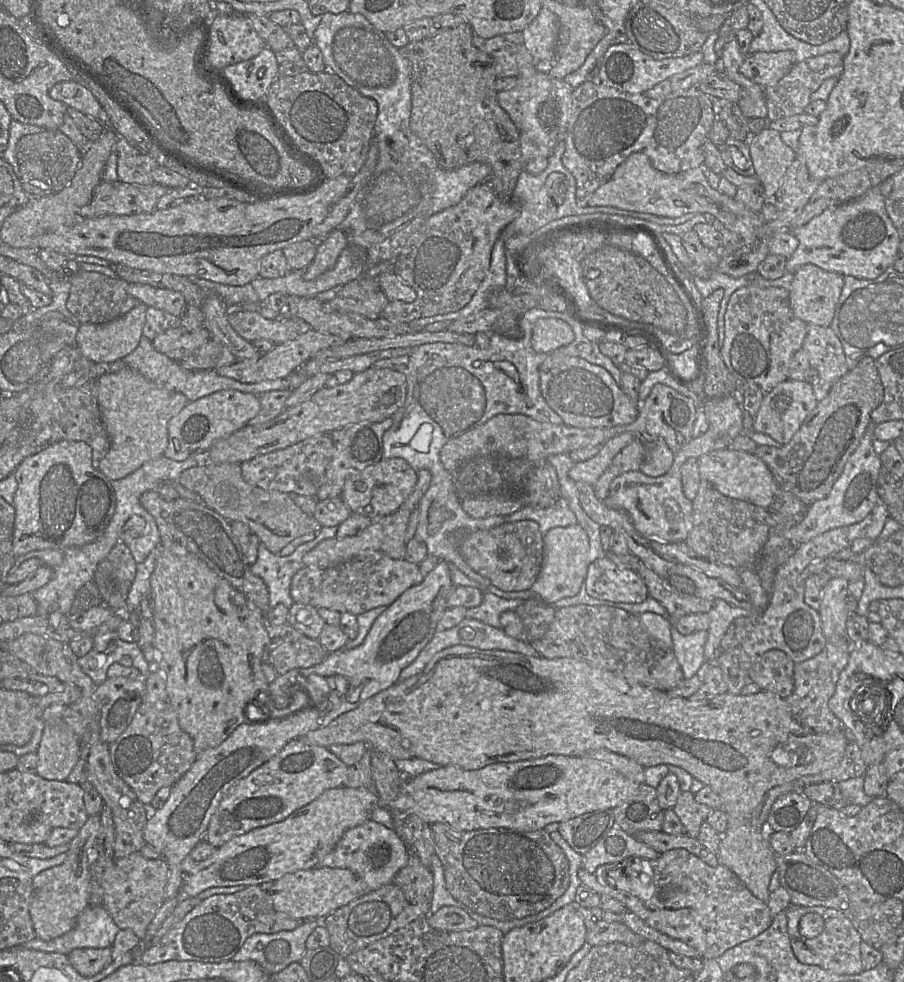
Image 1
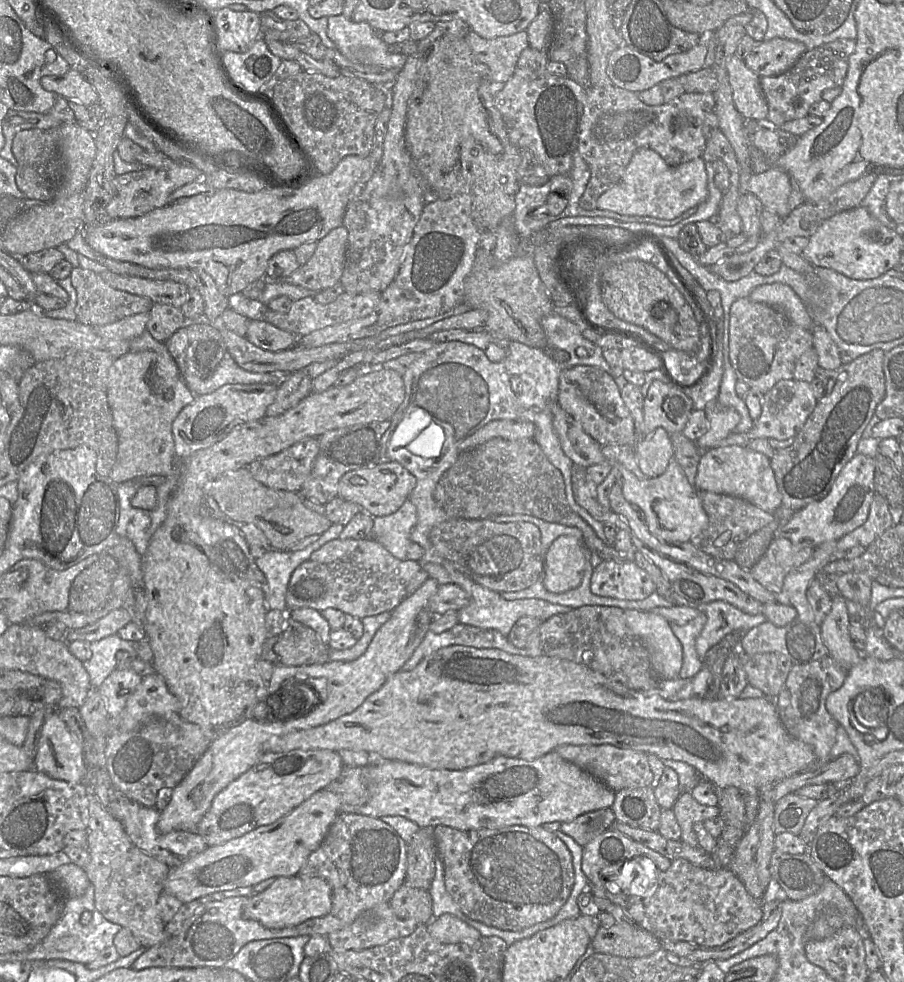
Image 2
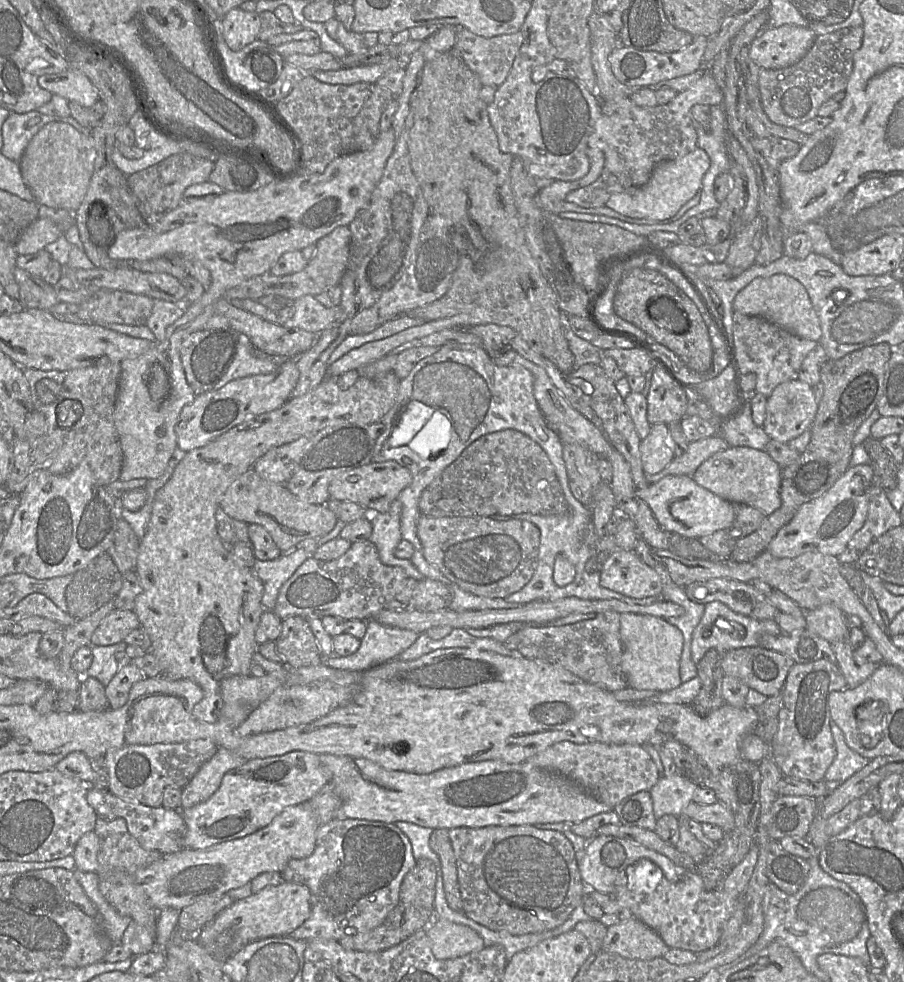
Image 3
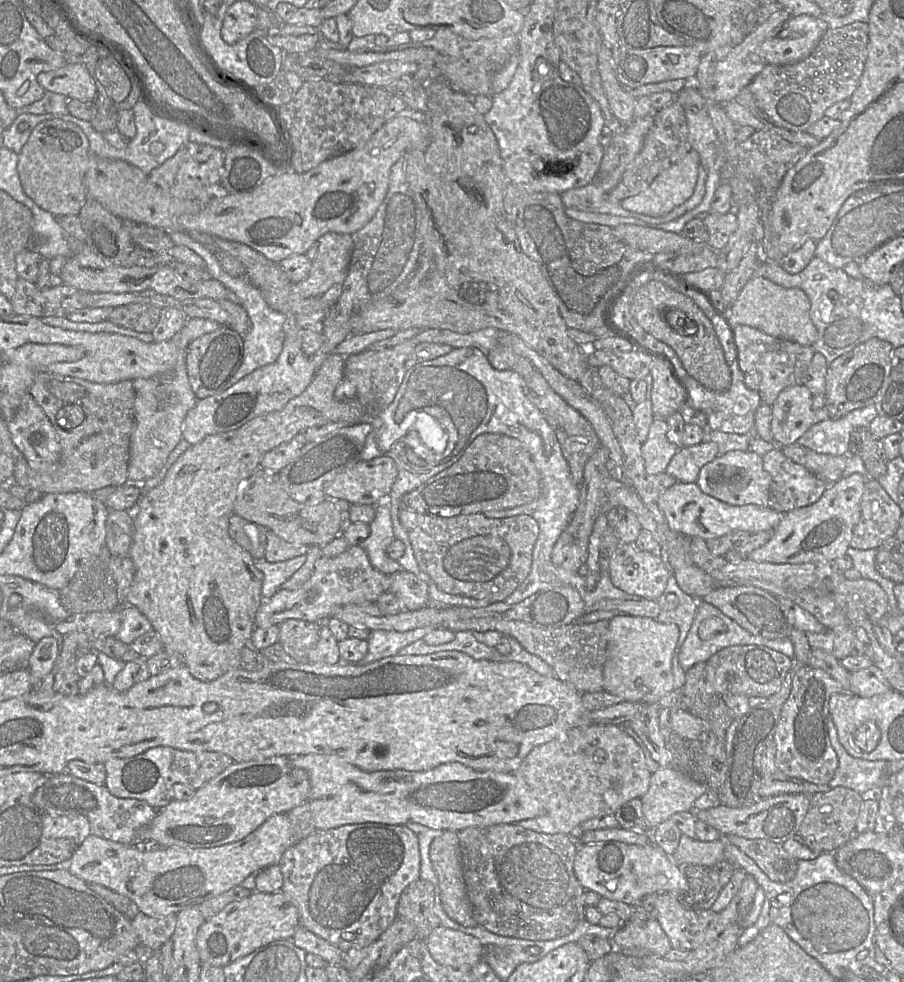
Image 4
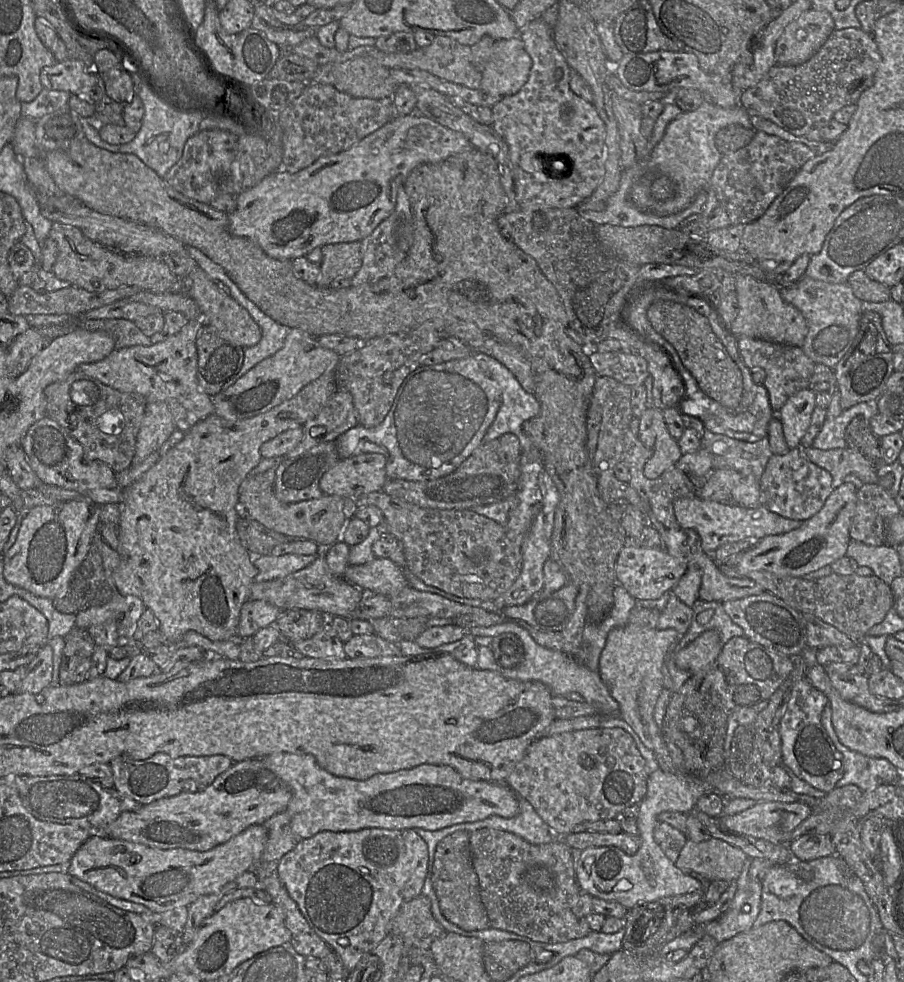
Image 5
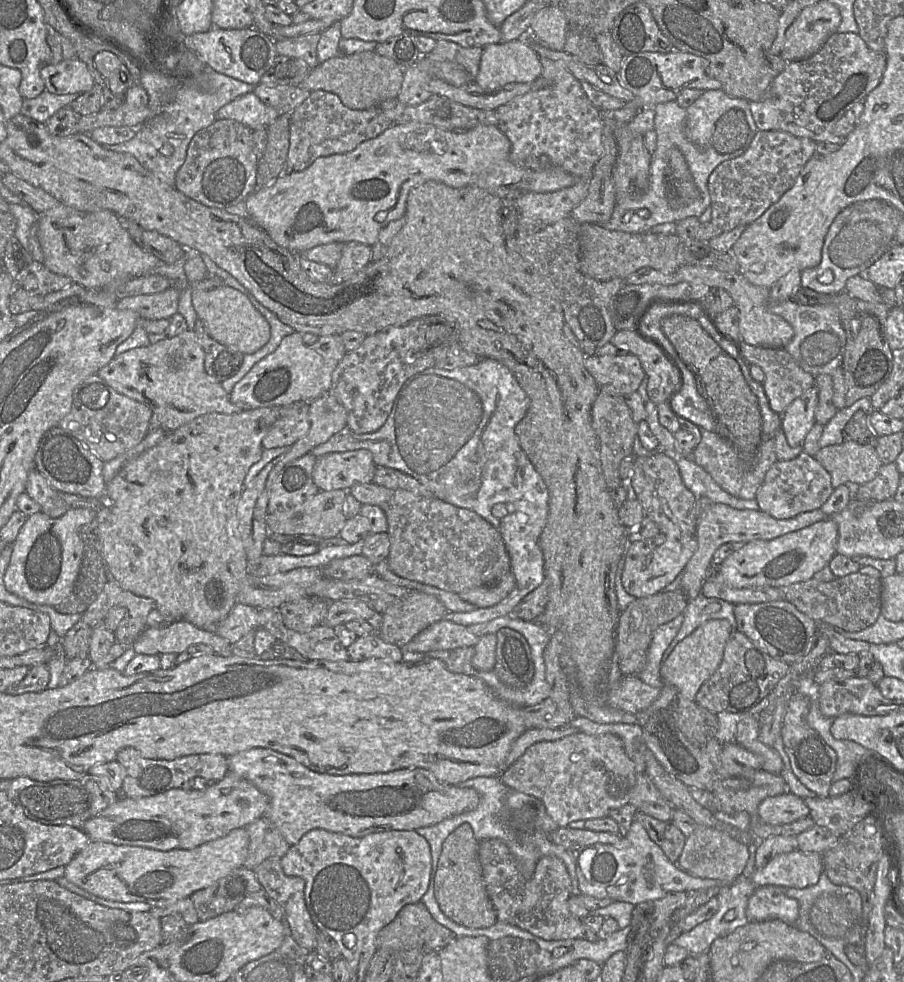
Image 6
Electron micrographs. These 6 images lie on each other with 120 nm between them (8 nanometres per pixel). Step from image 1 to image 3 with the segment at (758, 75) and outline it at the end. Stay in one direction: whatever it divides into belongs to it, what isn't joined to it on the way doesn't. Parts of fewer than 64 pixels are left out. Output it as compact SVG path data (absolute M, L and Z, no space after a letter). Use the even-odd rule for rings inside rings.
M767 27L749 45L749 57L760 69L787 68L806 55L816 38L815 32L805 27Z

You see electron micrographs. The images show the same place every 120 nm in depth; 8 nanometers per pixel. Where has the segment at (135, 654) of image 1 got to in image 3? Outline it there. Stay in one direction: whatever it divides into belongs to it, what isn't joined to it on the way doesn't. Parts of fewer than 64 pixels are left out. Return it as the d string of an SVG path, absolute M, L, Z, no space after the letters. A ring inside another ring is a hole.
M124 642L109 646L91 646L92 664L83 677L96 678L106 687L119 669L123 667L116 660L115 653L125 651L126 647Z

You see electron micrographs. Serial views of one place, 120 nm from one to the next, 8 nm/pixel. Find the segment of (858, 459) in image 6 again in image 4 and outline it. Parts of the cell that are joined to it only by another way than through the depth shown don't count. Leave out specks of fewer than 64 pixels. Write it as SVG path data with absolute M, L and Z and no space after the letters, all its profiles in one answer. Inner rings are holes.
M798 443L779 447L781 447L783 454L787 458L803 465L827 483L835 483L843 477L848 455L834 456L821 454Z

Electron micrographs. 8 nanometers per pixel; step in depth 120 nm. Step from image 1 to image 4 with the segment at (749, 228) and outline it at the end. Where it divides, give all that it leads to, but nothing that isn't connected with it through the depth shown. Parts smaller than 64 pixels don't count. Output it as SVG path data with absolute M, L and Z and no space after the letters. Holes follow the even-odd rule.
M692 148L680 161L661 172L644 191L622 200L621 206L652 217L669 213L692 196L700 165L700 155Z

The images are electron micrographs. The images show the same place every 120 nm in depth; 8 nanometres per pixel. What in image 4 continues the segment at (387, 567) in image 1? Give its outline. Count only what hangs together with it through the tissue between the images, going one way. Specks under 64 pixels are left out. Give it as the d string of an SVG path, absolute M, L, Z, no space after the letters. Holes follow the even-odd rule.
M349 546L335 557L322 556L316 561L311 578L300 588L289 590L280 588L271 598L264 600L255 616L255 627L280 625L287 619L311 622L325 622L341 606L348 604L375 603L379 596L388 591L388 576L374 568L362 546Z

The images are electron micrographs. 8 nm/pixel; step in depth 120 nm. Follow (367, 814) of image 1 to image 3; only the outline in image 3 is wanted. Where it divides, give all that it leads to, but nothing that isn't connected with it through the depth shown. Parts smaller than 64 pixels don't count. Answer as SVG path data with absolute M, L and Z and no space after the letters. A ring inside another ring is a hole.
M309 801L285 808L272 822L243 838L226 841L205 849L184 848L140 869L135 882L141 886L150 904L157 910L182 910L203 897L226 894L251 882L265 872L282 873L292 859L310 856L320 825Z

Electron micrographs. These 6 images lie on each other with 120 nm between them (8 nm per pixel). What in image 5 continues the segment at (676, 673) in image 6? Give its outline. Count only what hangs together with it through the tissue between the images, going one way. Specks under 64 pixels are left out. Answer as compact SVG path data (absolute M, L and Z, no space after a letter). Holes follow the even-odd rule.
M707 630L676 652L675 664L703 680L721 653L723 645L719 631Z

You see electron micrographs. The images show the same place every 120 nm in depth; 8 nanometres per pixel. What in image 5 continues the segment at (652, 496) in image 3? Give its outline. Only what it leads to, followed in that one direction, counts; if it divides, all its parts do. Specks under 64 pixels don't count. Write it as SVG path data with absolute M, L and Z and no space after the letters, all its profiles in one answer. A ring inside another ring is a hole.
M698 495L678 498L674 501L673 507L679 524L684 528L694 529L699 534L702 549L712 558L713 552L723 544L784 534L800 527L803 523L801 520L786 518L772 512L764 505L746 508L736 504L702 499Z

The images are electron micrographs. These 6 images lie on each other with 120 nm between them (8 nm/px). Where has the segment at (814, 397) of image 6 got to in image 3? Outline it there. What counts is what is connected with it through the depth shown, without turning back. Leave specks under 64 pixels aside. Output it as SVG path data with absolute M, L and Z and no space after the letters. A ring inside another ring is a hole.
M799 379L782 382L767 398L762 428L771 439L788 443L810 429L818 404L808 383Z

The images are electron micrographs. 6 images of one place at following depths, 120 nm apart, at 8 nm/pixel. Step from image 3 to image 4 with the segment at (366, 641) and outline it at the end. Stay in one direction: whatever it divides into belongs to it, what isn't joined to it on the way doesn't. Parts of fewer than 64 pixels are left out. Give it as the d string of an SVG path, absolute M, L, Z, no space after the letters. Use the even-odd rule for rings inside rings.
M425 626L413 630L398 632L394 630L373 630L368 641L368 651L359 664L369 664L385 657L395 656L409 644L423 639L435 627Z

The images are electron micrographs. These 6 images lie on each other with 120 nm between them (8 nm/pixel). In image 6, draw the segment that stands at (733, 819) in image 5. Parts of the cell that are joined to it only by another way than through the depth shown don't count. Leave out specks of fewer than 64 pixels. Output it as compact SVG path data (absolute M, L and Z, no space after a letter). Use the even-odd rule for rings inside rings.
M788 791L765 798L759 804L757 813L767 824L784 825L810 816L810 809L803 798Z

